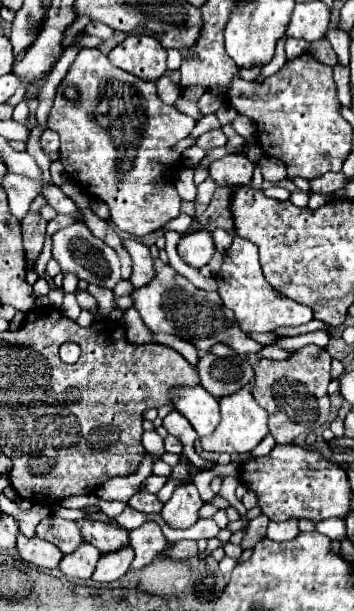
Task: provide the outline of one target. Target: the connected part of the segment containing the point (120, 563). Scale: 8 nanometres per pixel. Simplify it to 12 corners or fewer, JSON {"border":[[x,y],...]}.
{"border":[[132,547],[100,555],[92,579],[118,581],[134,559]]}

